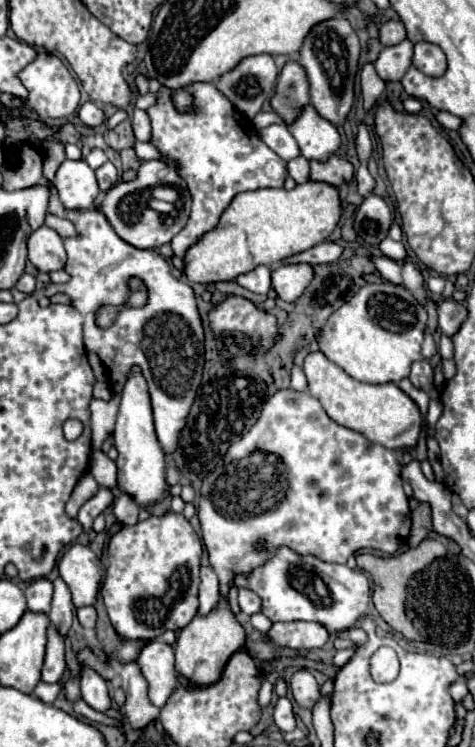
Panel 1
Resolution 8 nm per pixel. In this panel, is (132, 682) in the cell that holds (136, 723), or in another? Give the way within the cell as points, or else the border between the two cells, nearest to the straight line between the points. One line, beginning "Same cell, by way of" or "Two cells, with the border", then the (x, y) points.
Same cell, by way of (133, 703)

